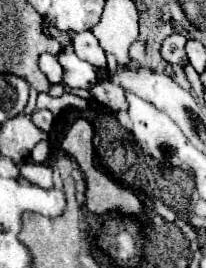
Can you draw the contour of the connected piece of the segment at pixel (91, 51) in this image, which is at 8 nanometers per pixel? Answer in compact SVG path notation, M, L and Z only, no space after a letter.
M82 31L78 33L74 39L72 39L72 45L74 45L74 51L80 59L92 63L94 67L98 69L104 69L106 67L106 55L104 55L104 49L100 47L98 39L90 33L90 31Z

